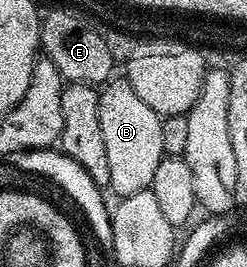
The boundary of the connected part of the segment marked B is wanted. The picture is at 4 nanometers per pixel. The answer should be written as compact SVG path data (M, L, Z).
M124 79L110 80L100 90L99 127L103 127L103 147L107 151L107 164L111 170L108 188L117 192L118 198L135 195L150 188L155 179L163 151L162 118L158 117Z

